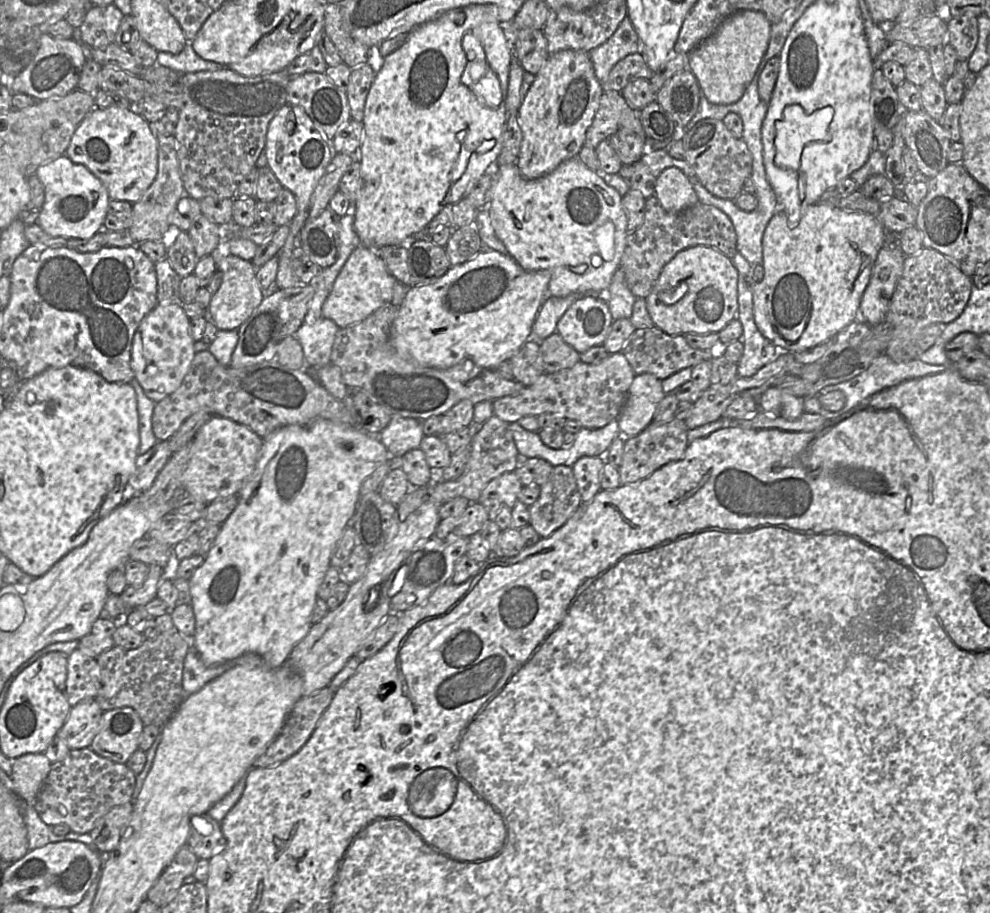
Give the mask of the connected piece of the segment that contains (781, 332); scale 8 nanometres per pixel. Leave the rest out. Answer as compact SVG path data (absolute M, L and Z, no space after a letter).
M809 205L795 228L788 227L785 210L777 209L762 238L764 277L753 288L754 320L761 334L781 353L808 350L832 339L855 321L879 251L887 244L887 230L871 214L847 212L836 206Z

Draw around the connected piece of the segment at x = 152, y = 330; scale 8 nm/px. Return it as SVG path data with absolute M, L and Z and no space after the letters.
M157 304L144 317L133 338L131 366L134 377L153 402L164 399L181 385L196 353L194 343L190 334L190 318L183 304Z

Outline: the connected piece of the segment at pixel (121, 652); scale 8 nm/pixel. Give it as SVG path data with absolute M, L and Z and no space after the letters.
M176 628L162 632L155 640L146 640L136 649L113 646L97 658L100 666L100 690L96 696L101 709L105 711L116 708L131 707L140 716L144 726L162 728L178 710L186 698L183 690L183 669L189 651L190 639L184 637Z

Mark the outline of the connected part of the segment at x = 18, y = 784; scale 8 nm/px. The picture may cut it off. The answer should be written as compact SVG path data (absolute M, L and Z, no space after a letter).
M27 753L12 760L11 779L17 795L33 805L51 767L44 753Z

